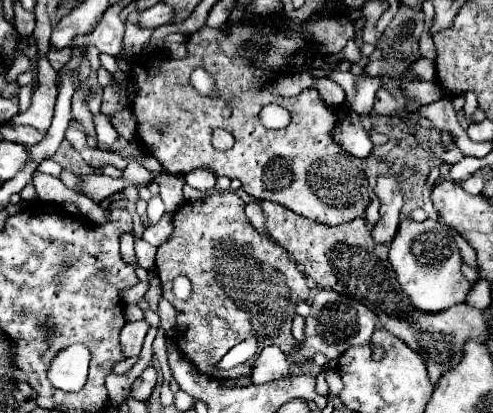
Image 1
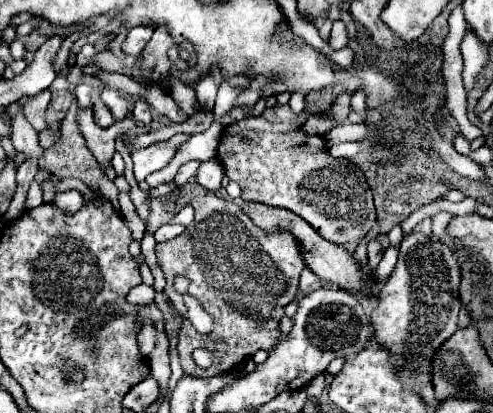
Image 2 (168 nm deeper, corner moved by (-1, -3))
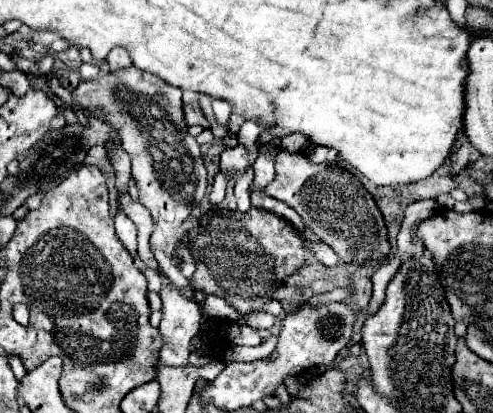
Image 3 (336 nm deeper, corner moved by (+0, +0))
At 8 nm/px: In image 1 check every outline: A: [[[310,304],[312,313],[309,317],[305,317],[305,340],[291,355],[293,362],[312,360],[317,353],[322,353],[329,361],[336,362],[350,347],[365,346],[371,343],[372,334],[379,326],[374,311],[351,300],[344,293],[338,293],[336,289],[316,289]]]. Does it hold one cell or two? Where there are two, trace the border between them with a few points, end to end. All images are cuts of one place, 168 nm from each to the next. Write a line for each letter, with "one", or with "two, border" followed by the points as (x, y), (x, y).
A: one

